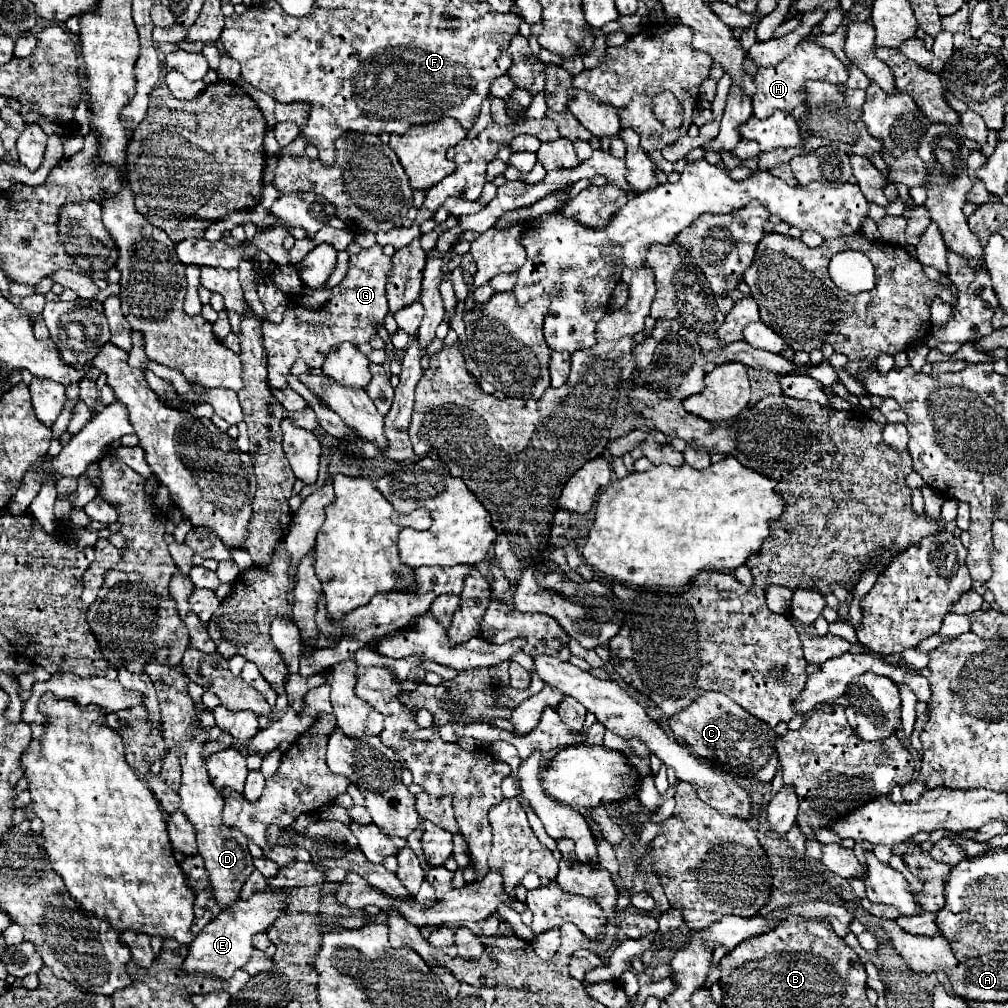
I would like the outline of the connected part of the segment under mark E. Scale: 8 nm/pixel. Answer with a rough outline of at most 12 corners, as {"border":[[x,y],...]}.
{"border":[[283,895],[239,899],[193,941],[183,973],[229,979]]}

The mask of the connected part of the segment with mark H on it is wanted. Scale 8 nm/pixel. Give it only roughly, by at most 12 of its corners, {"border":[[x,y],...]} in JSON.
{"border":[[801,41],[755,75],[753,115],[791,113],[811,79],[845,83],[833,51]]}

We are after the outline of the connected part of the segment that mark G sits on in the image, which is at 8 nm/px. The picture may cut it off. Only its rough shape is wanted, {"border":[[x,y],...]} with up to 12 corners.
{"border":[[349,257],[319,309],[293,303],[263,327],[269,387],[295,361],[369,343],[387,315],[391,257]]}

